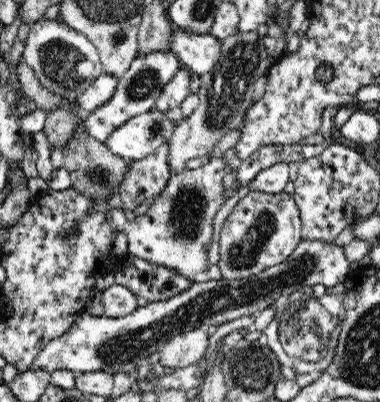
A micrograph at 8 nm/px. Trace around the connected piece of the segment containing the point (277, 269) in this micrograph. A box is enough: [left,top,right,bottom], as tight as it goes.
[32,239,352,375]

